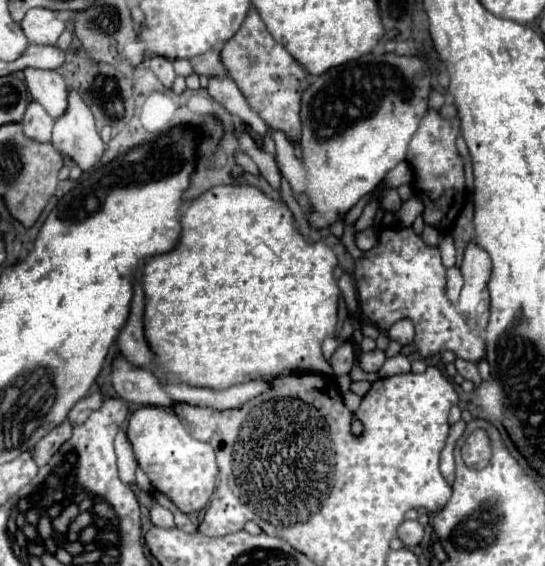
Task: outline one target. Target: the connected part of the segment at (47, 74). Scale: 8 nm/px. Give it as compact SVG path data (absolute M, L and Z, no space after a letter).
M23 69L31 99L41 103L45 111L55 119L67 107L67 81L57 71Z

